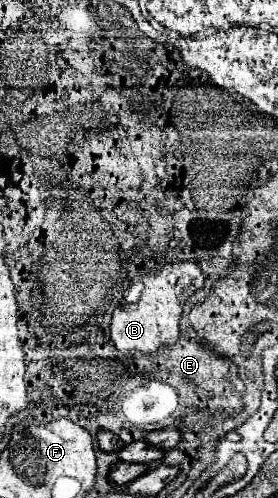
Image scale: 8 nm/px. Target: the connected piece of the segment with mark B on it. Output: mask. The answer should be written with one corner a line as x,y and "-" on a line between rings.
192,261
180,265
164,263
160,271
152,271
150,275
146,275
146,289
142,287
142,283
134,283
126,297
126,301
134,305
124,305
116,309
112,315
110,335
116,349
122,351
126,357
132,357
132,351
140,351
152,357
158,349
176,343
180,337
180,315
184,311
184,305
202,287
204,287
204,275
200,267

